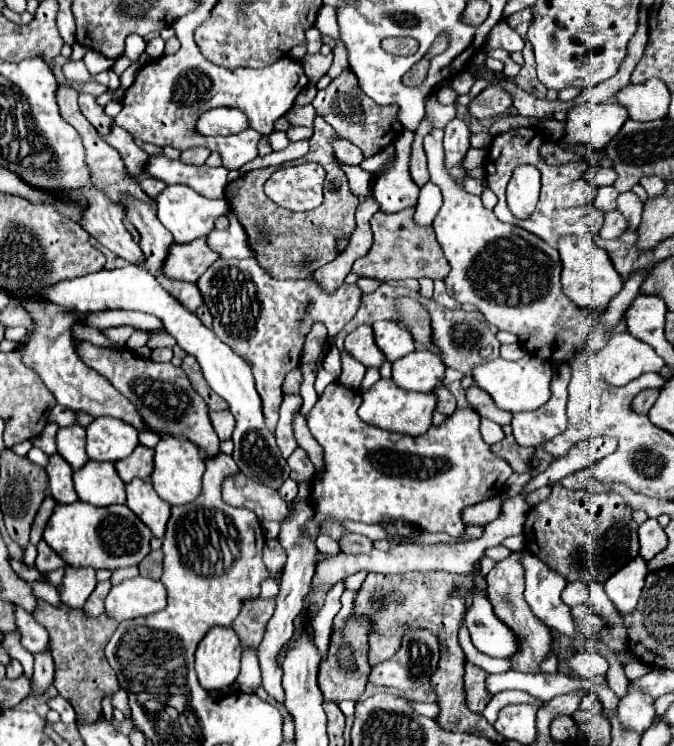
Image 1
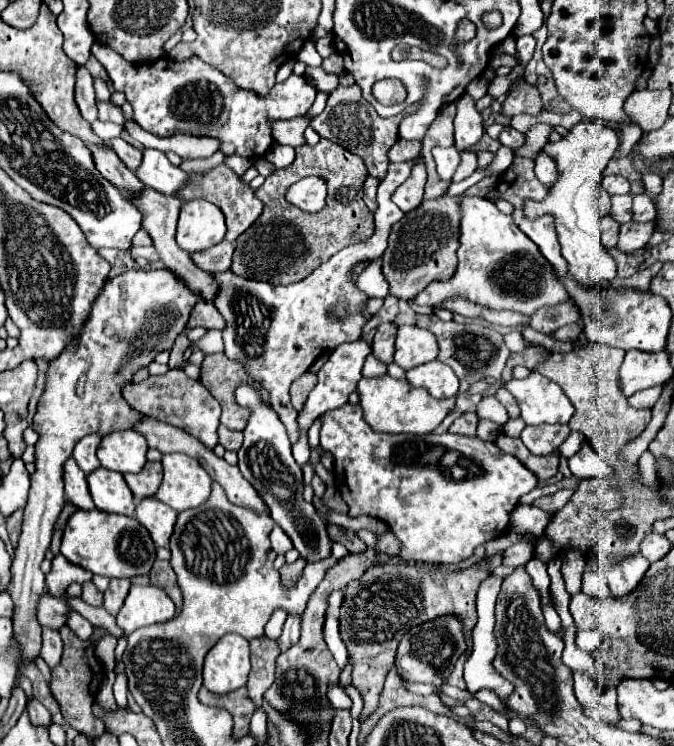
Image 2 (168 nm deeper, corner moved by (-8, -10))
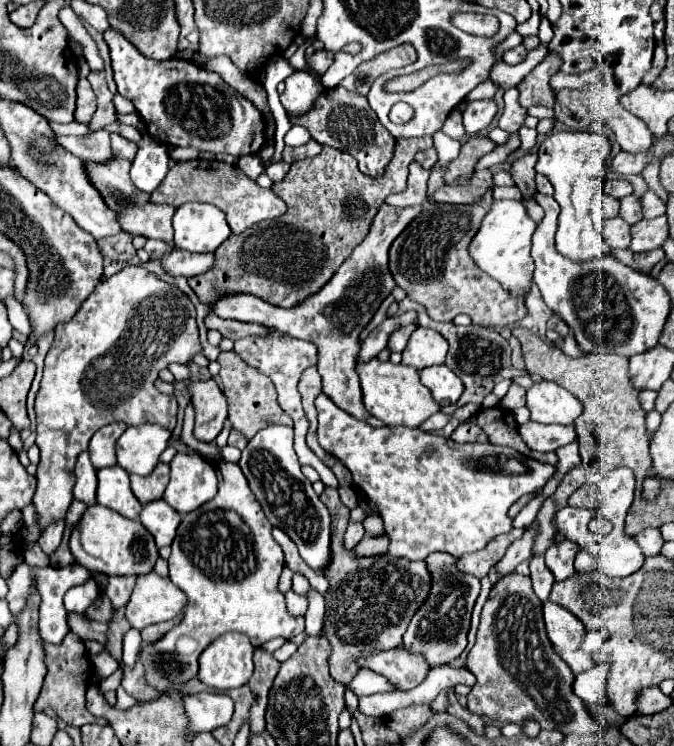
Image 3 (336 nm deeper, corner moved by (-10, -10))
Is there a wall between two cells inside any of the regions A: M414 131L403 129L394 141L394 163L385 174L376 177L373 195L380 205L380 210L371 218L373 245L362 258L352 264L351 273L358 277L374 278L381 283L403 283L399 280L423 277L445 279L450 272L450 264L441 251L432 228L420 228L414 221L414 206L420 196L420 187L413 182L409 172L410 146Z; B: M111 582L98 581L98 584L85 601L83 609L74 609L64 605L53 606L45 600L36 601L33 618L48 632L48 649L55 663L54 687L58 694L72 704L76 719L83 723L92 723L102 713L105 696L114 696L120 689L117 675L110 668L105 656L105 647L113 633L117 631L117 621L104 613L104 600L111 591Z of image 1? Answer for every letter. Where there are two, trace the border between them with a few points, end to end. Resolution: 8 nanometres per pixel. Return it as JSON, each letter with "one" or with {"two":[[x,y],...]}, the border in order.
{"A":{"two":[[413,207],[406,207],[393,213],[380,210]]},"B":{"two":[[82,609],[83,614],[87,618],[95,618],[103,613]]}}

